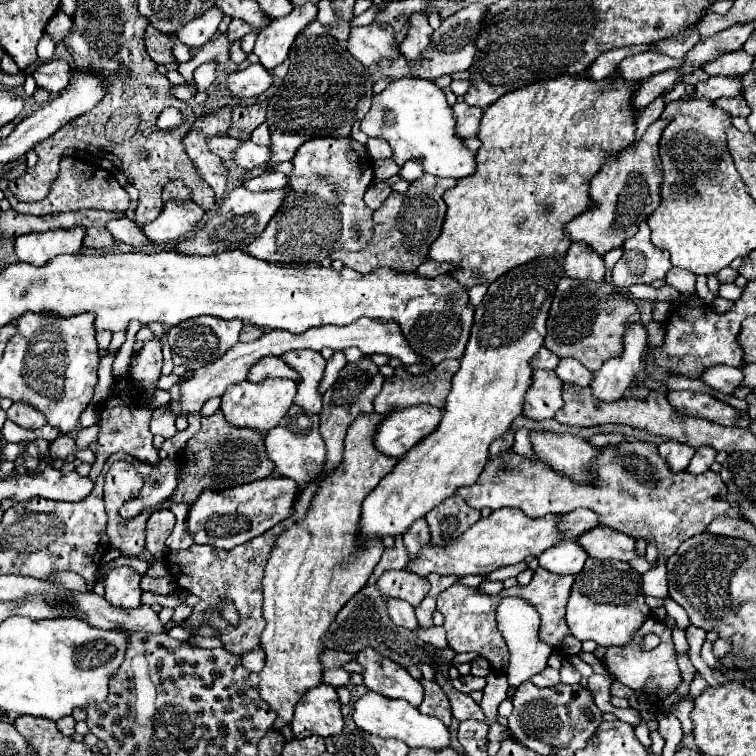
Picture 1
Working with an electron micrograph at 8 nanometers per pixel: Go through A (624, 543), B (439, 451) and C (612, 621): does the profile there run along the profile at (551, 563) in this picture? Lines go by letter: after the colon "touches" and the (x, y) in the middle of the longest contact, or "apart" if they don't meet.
A: touches (582, 548)
B: apart
C: touches (583, 567)

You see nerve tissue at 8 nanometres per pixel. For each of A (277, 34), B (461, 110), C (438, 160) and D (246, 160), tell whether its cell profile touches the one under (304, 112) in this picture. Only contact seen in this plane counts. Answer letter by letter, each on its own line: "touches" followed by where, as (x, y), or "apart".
A: touches (298, 35)
B: apart
C: touches (368, 108)
D: touches (266, 162)

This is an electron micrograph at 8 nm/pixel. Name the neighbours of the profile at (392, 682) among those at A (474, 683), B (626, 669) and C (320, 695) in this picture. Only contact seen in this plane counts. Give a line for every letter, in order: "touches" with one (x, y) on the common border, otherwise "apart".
A: apart
B: apart
C: apart

